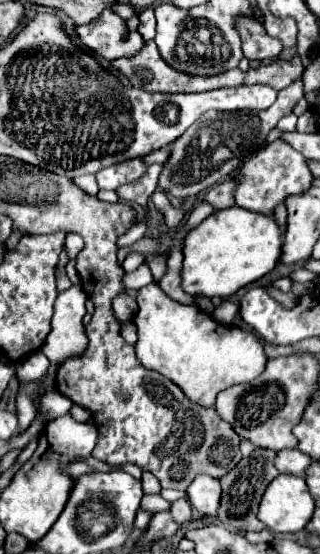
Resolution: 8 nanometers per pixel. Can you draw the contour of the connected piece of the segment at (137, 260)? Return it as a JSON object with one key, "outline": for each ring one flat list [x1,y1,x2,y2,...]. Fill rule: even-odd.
{"outline":[[132,251,132,253,128,253,128,257,124,259,124,263,122,263,122,267,124,267,124,271,126,273,132,273,138,265,142,265,144,263,144,255,142,253,136,253,136,251]]}

